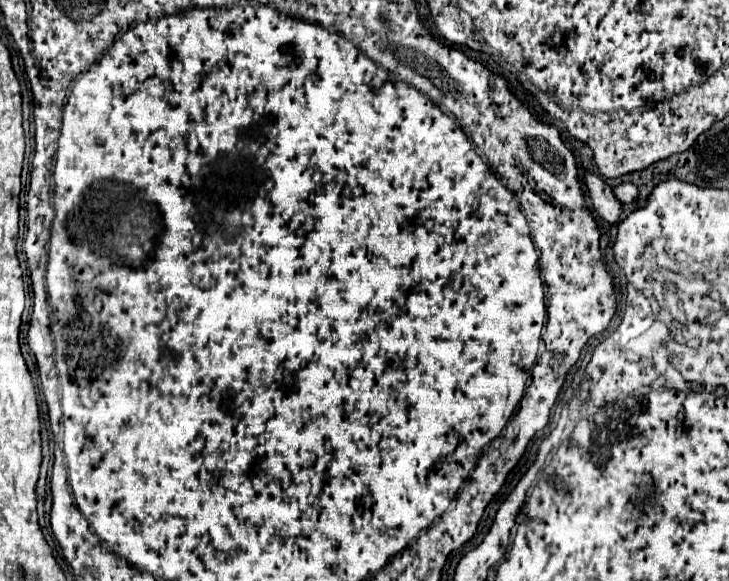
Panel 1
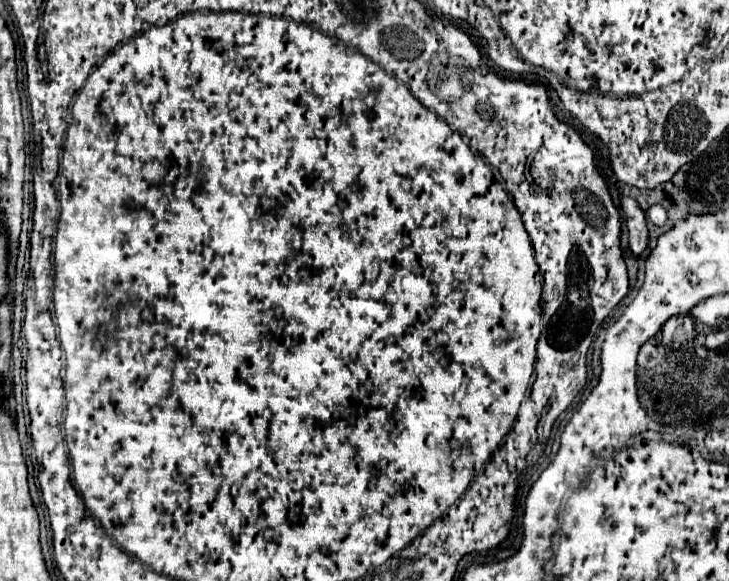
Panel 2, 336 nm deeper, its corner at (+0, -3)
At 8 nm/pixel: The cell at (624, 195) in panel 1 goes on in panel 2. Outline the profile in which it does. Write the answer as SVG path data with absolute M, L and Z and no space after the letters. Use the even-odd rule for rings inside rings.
M653 205L649 211L647 211L647 219L657 225L657 227L663 227L667 223L667 211L661 207L661 205Z

